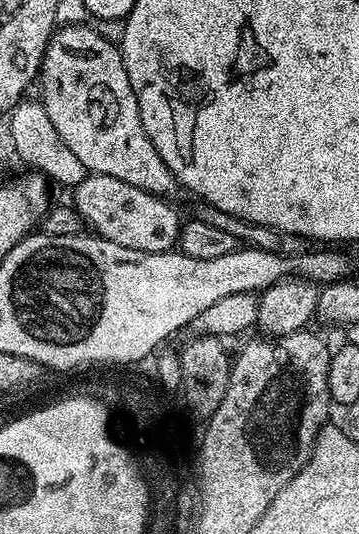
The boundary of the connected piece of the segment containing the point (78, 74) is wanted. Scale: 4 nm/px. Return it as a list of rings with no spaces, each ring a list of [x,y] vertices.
[[[86,23],[65,24],[51,35],[37,77],[38,83],[43,83],[45,113],[88,173],[117,178],[153,196],[171,198],[181,185],[161,162],[161,154],[141,126],[137,94],[129,82],[120,45],[110,44],[101,33],[87,27]]]

